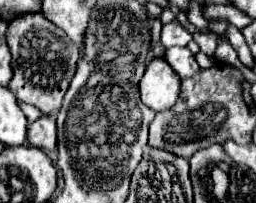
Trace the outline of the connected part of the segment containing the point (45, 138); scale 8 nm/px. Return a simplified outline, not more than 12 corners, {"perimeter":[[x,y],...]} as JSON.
{"perimeter":[[40,117],[28,127],[28,143],[56,149],[56,119]]}

